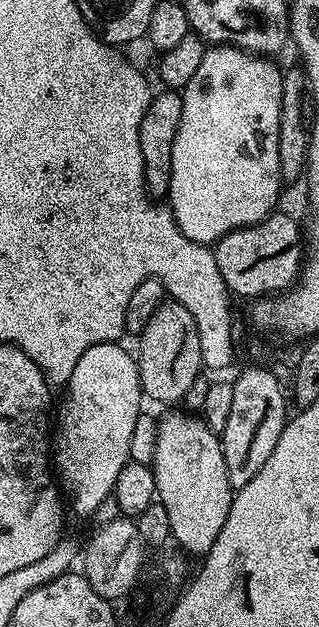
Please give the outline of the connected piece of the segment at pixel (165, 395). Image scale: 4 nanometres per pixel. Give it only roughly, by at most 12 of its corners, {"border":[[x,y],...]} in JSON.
{"border":[[167,299],[137,334],[142,392],[178,401],[203,372],[192,311]]}

